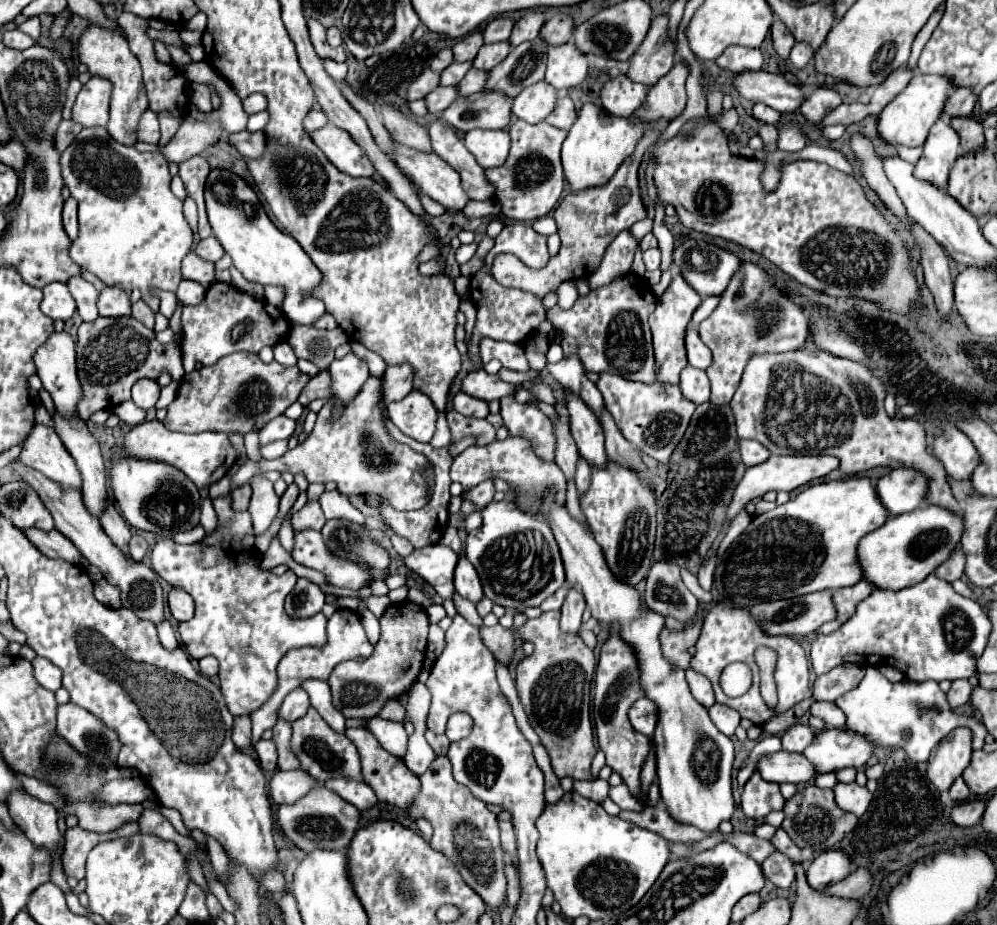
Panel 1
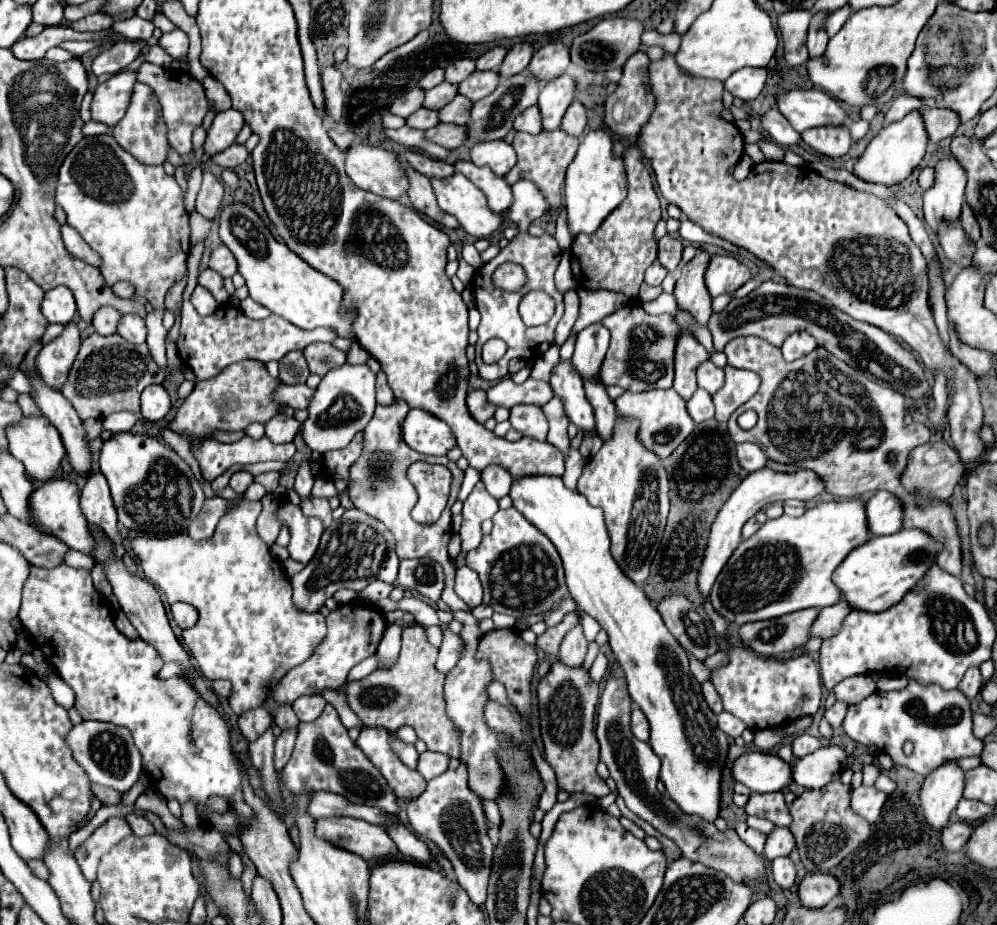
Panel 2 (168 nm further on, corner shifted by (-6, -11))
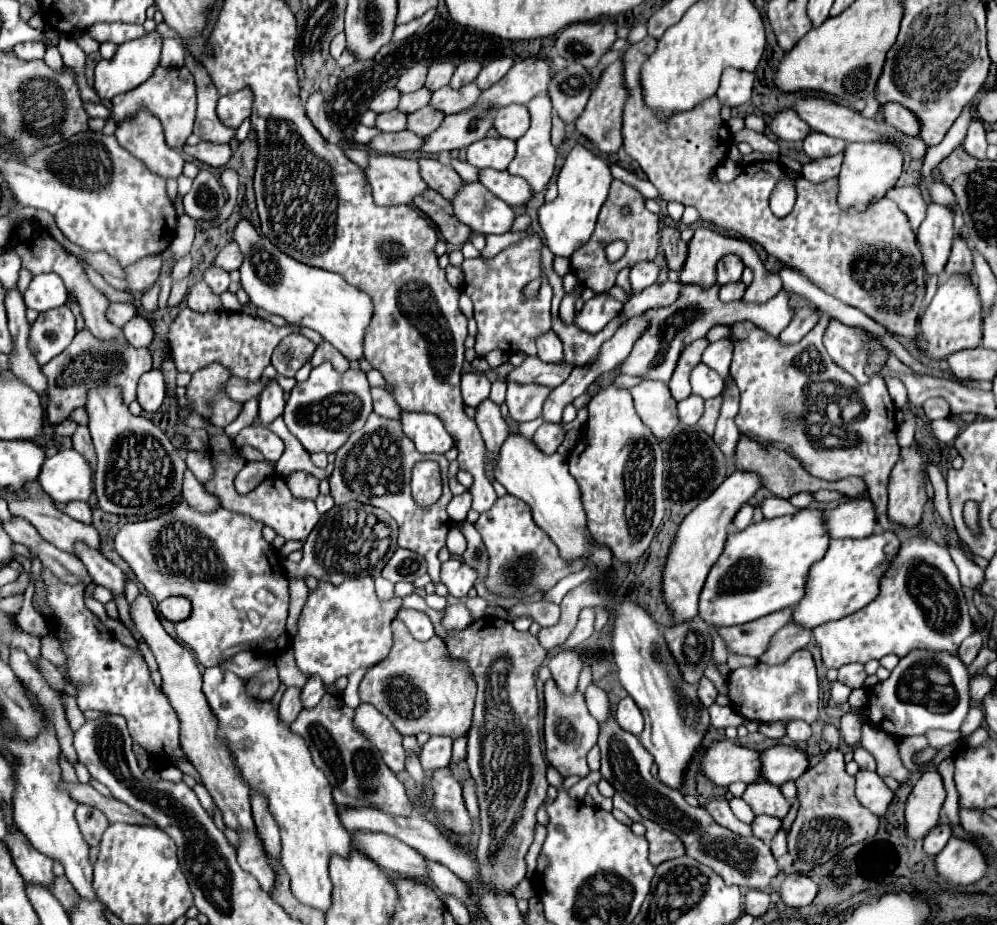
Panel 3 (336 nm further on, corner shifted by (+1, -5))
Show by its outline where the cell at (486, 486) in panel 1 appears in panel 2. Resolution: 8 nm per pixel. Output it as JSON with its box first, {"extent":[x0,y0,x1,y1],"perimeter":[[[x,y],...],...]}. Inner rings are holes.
{"extent":[482,466,512,500],"perimeter":[[[488,466],[488,470],[482,472],[482,482],[488,494],[494,496],[496,500],[504,498],[512,486],[512,478],[502,466]]]}

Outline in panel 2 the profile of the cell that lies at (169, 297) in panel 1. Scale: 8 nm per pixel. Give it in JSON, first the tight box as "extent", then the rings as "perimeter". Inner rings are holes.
{"extent":[166,276,186,314],"perimeter":[[[186,276],[180,282],[176,282],[166,296],[166,310],[170,310],[172,314],[178,314],[180,308],[182,308],[182,290],[184,290],[184,286],[186,286]]]}

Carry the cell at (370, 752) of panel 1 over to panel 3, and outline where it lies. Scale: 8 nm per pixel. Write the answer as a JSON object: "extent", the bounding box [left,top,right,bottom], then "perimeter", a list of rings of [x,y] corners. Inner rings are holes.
{"extent":[355,704,405,772],"perimeter":[[[359,704],[355,710],[355,728],[377,744],[385,764],[393,772],[401,772],[405,768],[405,750],[401,746],[403,736],[385,716],[381,716],[381,712],[377,712],[377,708],[371,704]]]}

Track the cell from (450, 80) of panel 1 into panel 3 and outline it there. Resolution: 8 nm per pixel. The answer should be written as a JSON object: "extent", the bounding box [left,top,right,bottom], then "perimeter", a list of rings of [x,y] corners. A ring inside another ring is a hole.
{"extent":[397,88,431,114],"perimeter":[[[421,88],[421,90],[413,92],[413,94],[403,94],[403,96],[401,96],[401,100],[399,100],[397,110],[399,110],[399,112],[403,112],[403,114],[417,112],[419,108],[423,108],[423,106],[427,106],[427,104],[429,104],[429,96],[431,96],[431,92],[429,92],[427,88]]]}

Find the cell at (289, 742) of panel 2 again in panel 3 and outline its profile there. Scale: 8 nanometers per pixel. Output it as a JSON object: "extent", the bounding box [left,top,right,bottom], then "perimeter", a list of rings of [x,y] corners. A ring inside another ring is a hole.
{"extent":[279,686,303,724],"perimeter":[[[291,686],[291,688],[285,690],[285,694],[283,694],[283,698],[281,698],[281,704],[279,704],[279,716],[281,716],[281,722],[291,724],[291,722],[297,718],[297,714],[299,714],[301,708],[303,708],[299,696],[301,696],[301,688]]]}

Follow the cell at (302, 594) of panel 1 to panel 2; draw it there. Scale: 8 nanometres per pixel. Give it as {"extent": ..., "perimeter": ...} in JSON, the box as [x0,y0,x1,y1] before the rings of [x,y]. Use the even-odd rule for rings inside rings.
{"extent":[292,510,398,612],"perimeter":[[[346,510],[340,520],[334,520],[330,528],[324,530],[316,558],[302,572],[292,576],[294,586],[294,606],[302,612],[320,612],[326,600],[340,588],[358,588],[362,590],[372,580],[394,582],[398,574],[398,556],[394,554],[394,538],[390,530],[368,518],[360,510]]]}

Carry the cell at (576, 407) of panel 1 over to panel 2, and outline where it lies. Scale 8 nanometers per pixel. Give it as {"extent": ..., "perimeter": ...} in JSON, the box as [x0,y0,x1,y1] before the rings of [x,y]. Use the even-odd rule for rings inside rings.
{"extent":[550,362,596,434],"perimeter":[[[572,362],[556,364],[550,386],[554,394],[562,400],[566,416],[576,424],[576,428],[580,428],[582,434],[592,434],[596,428],[596,420],[592,414],[592,406],[584,396],[582,378],[576,376],[576,370],[572,370]]]}

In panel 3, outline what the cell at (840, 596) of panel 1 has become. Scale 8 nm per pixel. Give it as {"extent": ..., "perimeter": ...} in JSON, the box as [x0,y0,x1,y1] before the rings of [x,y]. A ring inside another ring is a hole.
{"extent":[759,624,811,666],"perimeter":[[[787,624],[785,628],[781,628],[769,642],[767,652],[759,658],[759,662],[775,666],[775,664],[783,664],[795,650],[801,650],[809,644],[811,640],[811,630],[795,626],[795,624]]]}

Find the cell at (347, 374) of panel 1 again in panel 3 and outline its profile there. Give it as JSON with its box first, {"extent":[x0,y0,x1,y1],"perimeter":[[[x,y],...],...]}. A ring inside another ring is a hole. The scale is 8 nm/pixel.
{"extent":[283,362,373,452],"perimeter":[[[329,362],[311,370],[305,382],[297,382],[285,404],[283,420],[289,432],[303,444],[307,452],[337,452],[353,432],[363,428],[373,412],[371,392],[365,372],[337,372]]]}

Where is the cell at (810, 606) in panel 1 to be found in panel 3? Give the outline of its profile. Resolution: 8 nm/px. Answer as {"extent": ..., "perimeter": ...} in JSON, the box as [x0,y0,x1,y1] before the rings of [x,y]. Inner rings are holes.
{"extent":[717,608,791,658],"perimeter":[[[791,608],[773,612],[765,618],[757,618],[749,624],[741,624],[733,628],[717,628],[717,632],[725,640],[729,652],[759,658],[761,652],[765,652],[773,634],[781,630],[789,620],[791,620]]]}

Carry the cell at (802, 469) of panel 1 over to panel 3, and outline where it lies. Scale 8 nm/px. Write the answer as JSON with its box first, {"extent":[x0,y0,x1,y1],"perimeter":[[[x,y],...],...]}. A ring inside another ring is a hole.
{"extent":[661,470,761,624],"perimeter":[[[735,470],[721,488],[717,488],[709,498],[705,498],[693,512],[689,512],[681,526],[675,532],[675,538],[671,542],[663,574],[661,574],[661,592],[667,610],[673,614],[675,624],[693,620],[697,616],[697,600],[701,594],[701,584],[705,582],[705,576],[709,574],[709,568],[713,562],[717,562],[717,556],[723,552],[725,540],[727,540],[727,526],[731,524],[733,516],[745,504],[755,492],[761,488],[757,484],[757,476],[749,472]]]}

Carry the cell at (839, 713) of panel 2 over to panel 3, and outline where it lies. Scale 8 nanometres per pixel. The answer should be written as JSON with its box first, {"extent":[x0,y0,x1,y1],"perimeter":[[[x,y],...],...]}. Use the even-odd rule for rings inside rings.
{"extent":[831,682,853,704],"perimeter":[[[835,682],[833,688],[831,688],[831,700],[833,700],[835,704],[845,704],[847,698],[849,698],[849,694],[851,694],[851,690],[853,690],[853,688],[849,688],[849,686],[841,684],[841,682]]]}

